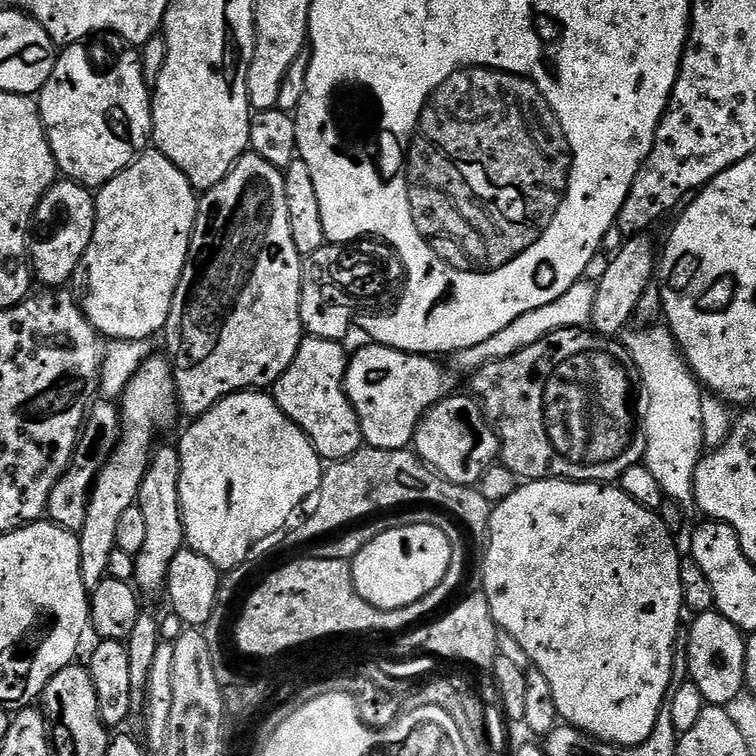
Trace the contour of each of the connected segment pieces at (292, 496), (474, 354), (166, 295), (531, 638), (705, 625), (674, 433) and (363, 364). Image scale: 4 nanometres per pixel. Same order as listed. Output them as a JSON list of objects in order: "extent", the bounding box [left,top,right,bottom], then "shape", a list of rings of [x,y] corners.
[{"extent":[178,390,325,570],"shape":[[[264,390],[241,391],[231,396],[226,396],[213,405],[208,412],[195,417],[190,424],[192,425],[185,430],[184,437],[178,441],[180,450],[180,481],[178,482],[178,494],[180,495],[180,509],[182,510],[184,538],[187,547],[193,552],[202,554],[202,558],[214,562],[214,566],[221,570],[247,565],[246,562],[251,558],[252,551],[254,551],[263,540],[268,540],[271,536],[278,535],[284,527],[287,529],[289,527],[288,519],[303,506],[304,500],[311,501],[316,493],[319,492],[320,483],[324,477],[325,465],[322,463],[320,455],[314,450],[314,446],[308,441],[308,435],[276,405],[275,399]]]},{"extent":[447,278,596,373],"shape":[[[582,278],[562,298],[554,298],[554,302],[546,302],[546,306],[538,306],[538,310],[530,310],[530,314],[522,314],[522,318],[514,318],[506,330],[498,330],[491,338],[486,338],[486,342],[478,342],[478,346],[470,346],[466,350],[458,350],[447,357],[447,367],[454,371],[471,373],[477,368],[486,366],[495,360],[505,360],[518,350],[526,350],[526,346],[534,346],[542,338],[554,334],[563,328],[583,329],[591,321],[592,311],[594,310],[594,294],[596,293],[596,284],[588,281],[588,278]]]},{"extent":[74,150,198,340],"shape":[[[145,150],[95,193],[94,238],[74,277],[75,295],[84,316],[108,340],[148,340],[168,325],[174,290],[188,261],[188,247],[196,221],[198,193],[184,174],[162,153]]]},{"extent":[482,478,685,748],"shape":[[[549,478],[521,483],[514,490],[514,494],[506,498],[506,502],[493,507],[488,523],[488,549],[484,552],[482,591],[490,602],[490,614],[497,629],[510,634],[510,638],[514,638],[514,642],[518,642],[518,646],[526,650],[529,665],[541,671],[549,682],[559,719],[565,724],[574,725],[595,740],[604,741],[608,746],[633,748],[636,744],[646,742],[646,738],[650,738],[654,730],[654,722],[658,722],[658,710],[662,710],[672,688],[672,659],[678,647],[676,631],[680,628],[680,612],[685,611],[680,577],[682,553],[676,549],[676,540],[660,515],[659,511],[638,506],[634,498],[608,482]]]},{"extent":[687,612,746,706],"shape":[[[701,612],[695,617],[688,632],[688,675],[687,679],[702,690],[705,705],[725,706],[744,690],[746,670],[746,636],[734,622],[730,622],[721,612]]]},{"extent":[622,327,706,508],"shape":[[[667,327],[644,328],[641,332],[628,330],[623,333],[622,343],[632,356],[636,367],[639,387],[644,392],[644,412],[642,408],[642,431],[644,433],[643,463],[654,474],[658,486],[662,486],[665,497],[684,508],[695,505],[694,470],[706,449],[702,438],[702,385],[684,361],[684,355],[676,347],[676,340]]]},{"extent":[344,342,449,450],"shape":[[[375,342],[351,353],[344,388],[358,414],[367,447],[398,450],[407,449],[413,443],[416,427],[424,413],[444,399],[449,391],[445,369],[440,369],[432,360],[435,359],[428,354],[399,352]]]}]

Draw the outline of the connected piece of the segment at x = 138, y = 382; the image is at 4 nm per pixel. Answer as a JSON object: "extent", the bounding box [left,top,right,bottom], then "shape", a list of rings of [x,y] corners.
{"extent":[78,355,178,590],"shape":[[[149,355],[148,361],[130,378],[123,396],[120,397],[118,401],[122,421],[120,442],[112,457],[96,475],[96,483],[88,494],[86,522],[82,522],[82,530],[78,535],[82,582],[89,590],[97,588],[108,575],[110,554],[116,549],[118,521],[124,511],[137,503],[140,483],[148,469],[148,461],[152,459],[154,445],[157,443],[156,431],[159,428],[170,427],[175,422],[176,416],[178,417],[176,379],[172,376],[172,364],[163,355],[160,356]]]}

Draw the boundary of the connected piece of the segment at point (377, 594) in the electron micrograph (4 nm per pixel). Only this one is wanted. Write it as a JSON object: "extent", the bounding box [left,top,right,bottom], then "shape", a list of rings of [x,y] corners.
{"extent":[351,524,451,612],"shape":[[[415,524],[380,532],[362,546],[358,555],[351,557],[354,590],[370,606],[387,612],[410,606],[446,578],[451,549],[446,534],[434,526]]]}

